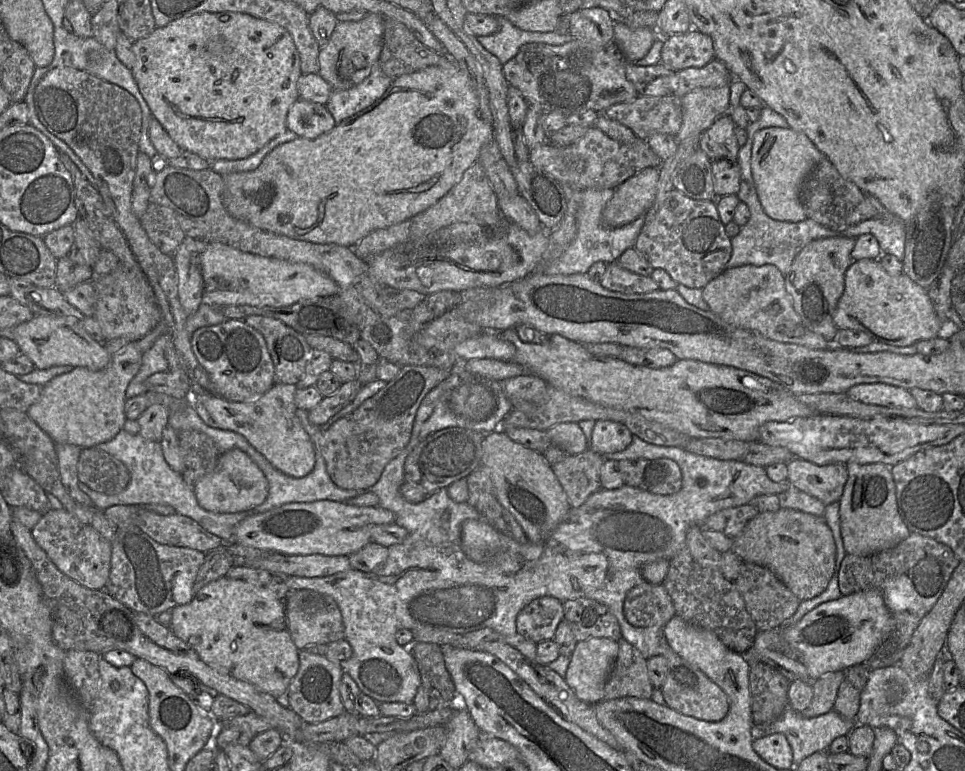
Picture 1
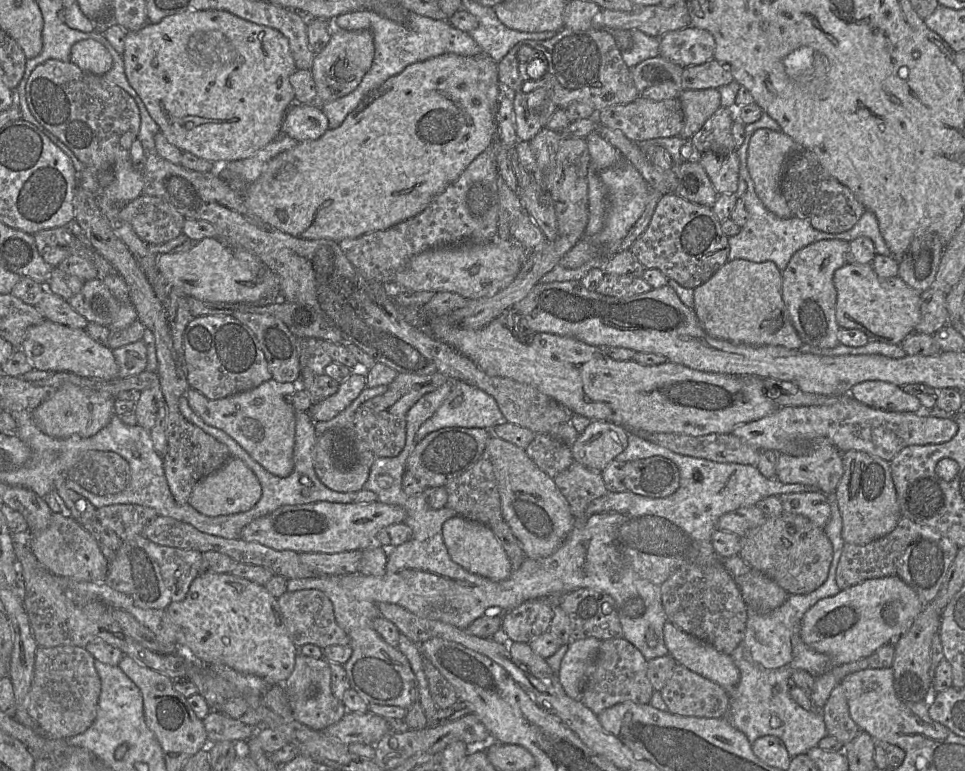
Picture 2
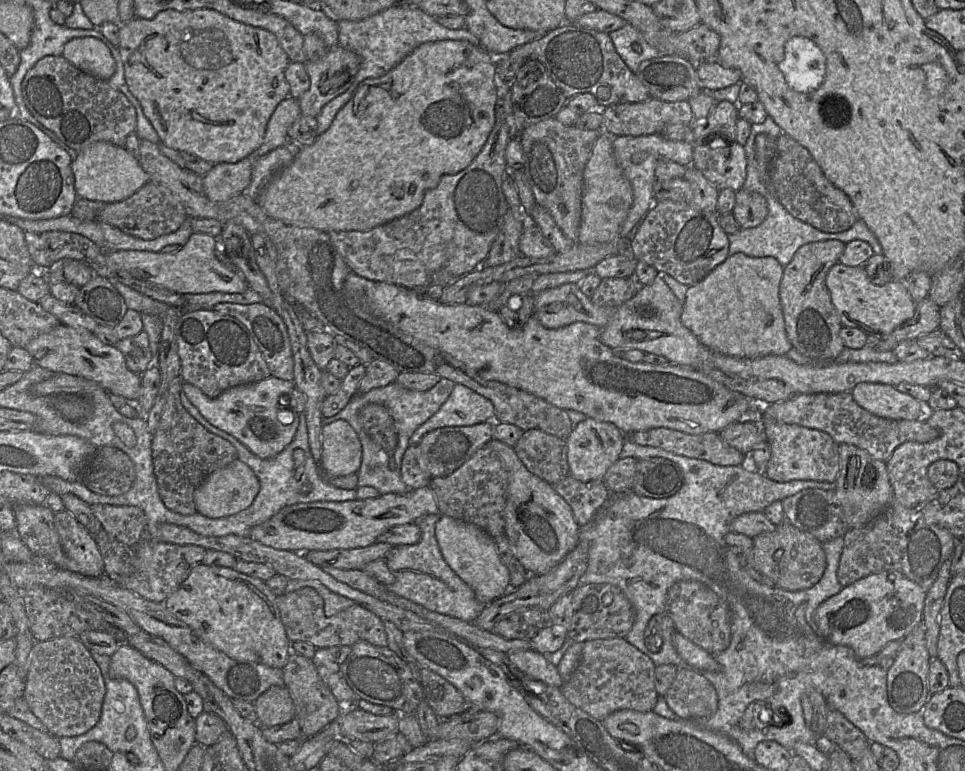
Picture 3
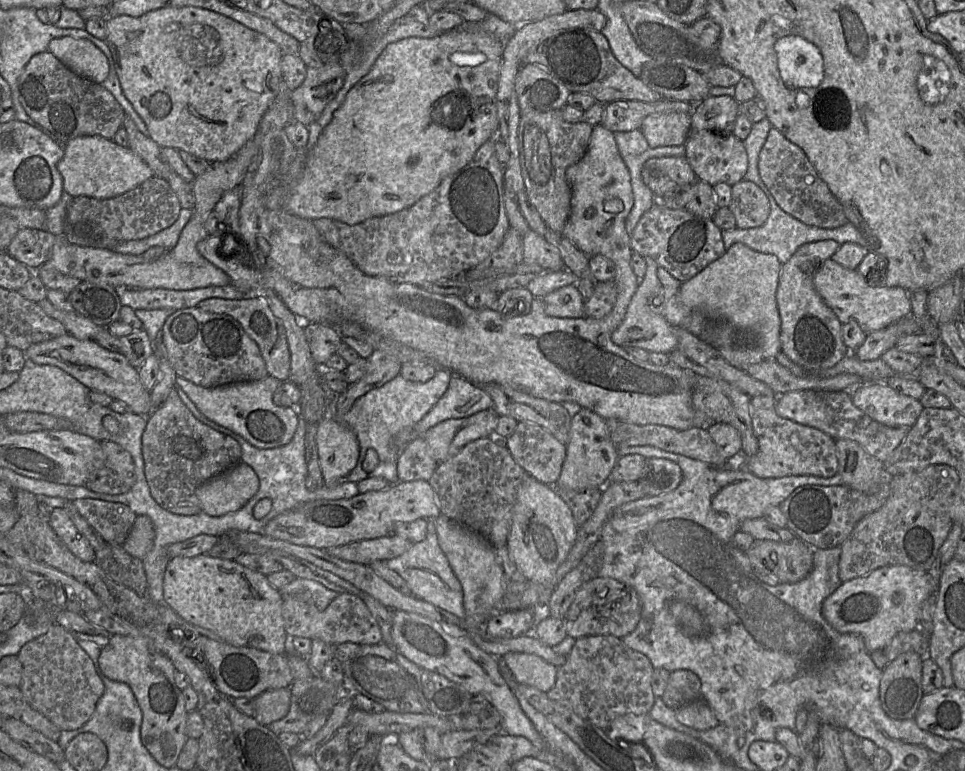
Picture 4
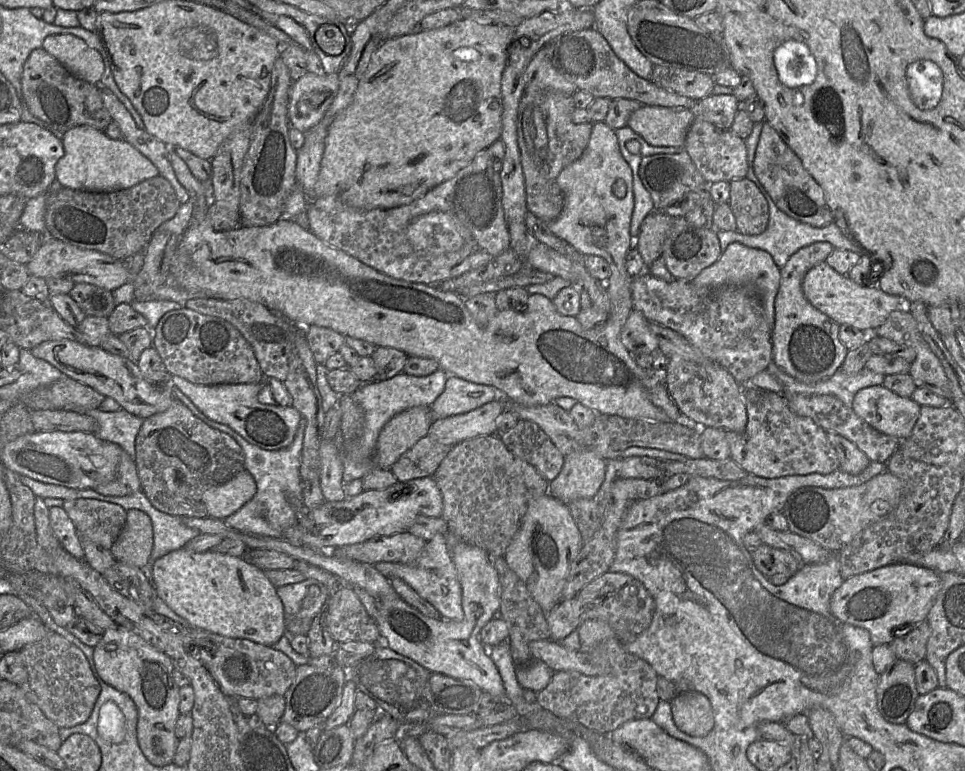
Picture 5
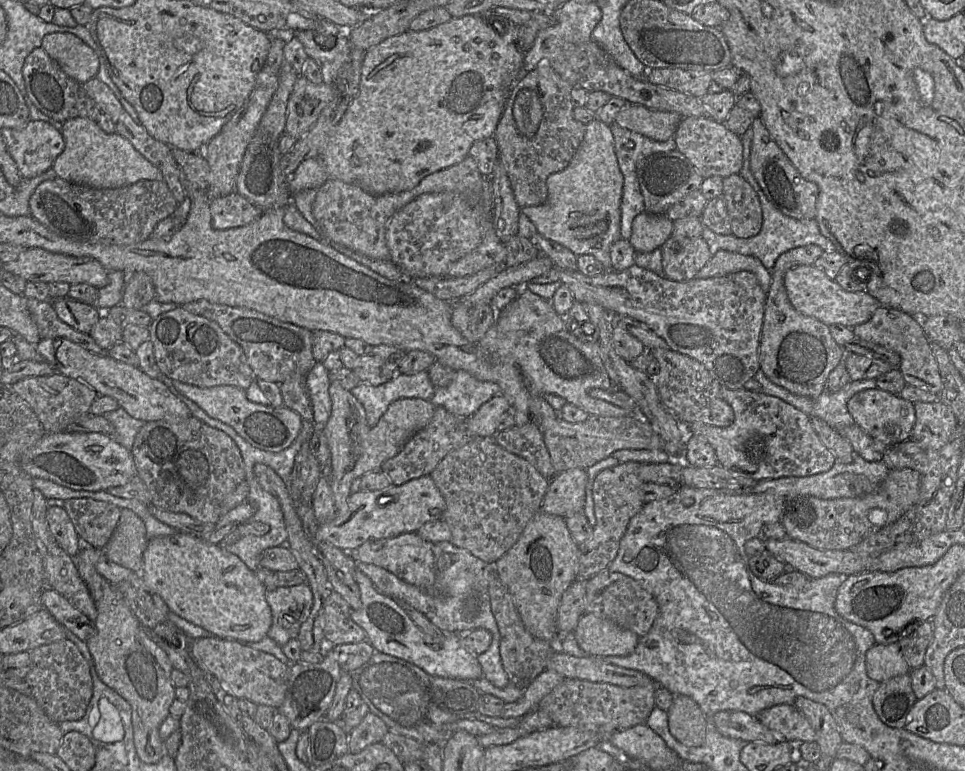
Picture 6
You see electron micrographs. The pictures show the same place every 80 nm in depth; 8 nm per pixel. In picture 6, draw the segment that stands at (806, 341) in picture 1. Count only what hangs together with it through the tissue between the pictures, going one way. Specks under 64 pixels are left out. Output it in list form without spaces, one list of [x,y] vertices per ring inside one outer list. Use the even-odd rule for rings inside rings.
[[[720,250],[713,255],[695,278],[720,277],[739,271],[753,273],[757,277],[762,289],[766,293],[768,292],[772,282],[771,271],[766,269],[762,262],[754,256],[742,255],[726,250]]]

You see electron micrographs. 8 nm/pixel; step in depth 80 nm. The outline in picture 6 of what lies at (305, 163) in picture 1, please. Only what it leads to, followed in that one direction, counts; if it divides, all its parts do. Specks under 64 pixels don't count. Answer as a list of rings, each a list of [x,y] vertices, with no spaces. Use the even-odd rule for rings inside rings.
[[[472,14],[459,18],[452,17],[448,22],[423,31],[412,31],[409,29],[402,34],[389,37],[367,50],[362,63],[358,93],[341,121],[332,131],[321,156],[329,179],[337,179],[357,185],[373,195],[400,193],[412,190],[428,175],[463,161],[468,156],[469,150],[475,142],[494,136],[509,92],[515,83],[522,78],[522,73],[524,73],[524,55],[515,45],[517,34],[517,25],[506,24],[497,20],[493,20],[493,23],[490,24],[481,14]]]

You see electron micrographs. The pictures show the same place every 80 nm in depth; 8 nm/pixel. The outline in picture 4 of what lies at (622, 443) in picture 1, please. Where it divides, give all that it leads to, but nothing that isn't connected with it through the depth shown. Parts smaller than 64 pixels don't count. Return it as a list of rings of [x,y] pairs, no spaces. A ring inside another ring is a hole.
[[[582,408],[571,420],[566,448],[566,458],[555,489],[582,491],[603,488],[610,482],[611,473],[620,455],[610,438],[605,419],[589,409]]]

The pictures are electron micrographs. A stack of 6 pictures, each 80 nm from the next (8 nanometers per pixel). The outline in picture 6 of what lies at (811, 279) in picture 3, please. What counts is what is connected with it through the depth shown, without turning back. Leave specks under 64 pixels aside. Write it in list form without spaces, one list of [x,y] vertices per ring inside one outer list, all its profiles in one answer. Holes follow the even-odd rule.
[[[817,245],[797,247],[781,254],[771,270],[772,282],[767,292],[759,346],[760,370],[774,384],[792,394],[818,398],[826,389],[830,373],[844,359],[844,347],[832,338],[829,326],[805,316],[790,303],[784,286],[786,271],[797,265],[813,265],[824,253]]]

